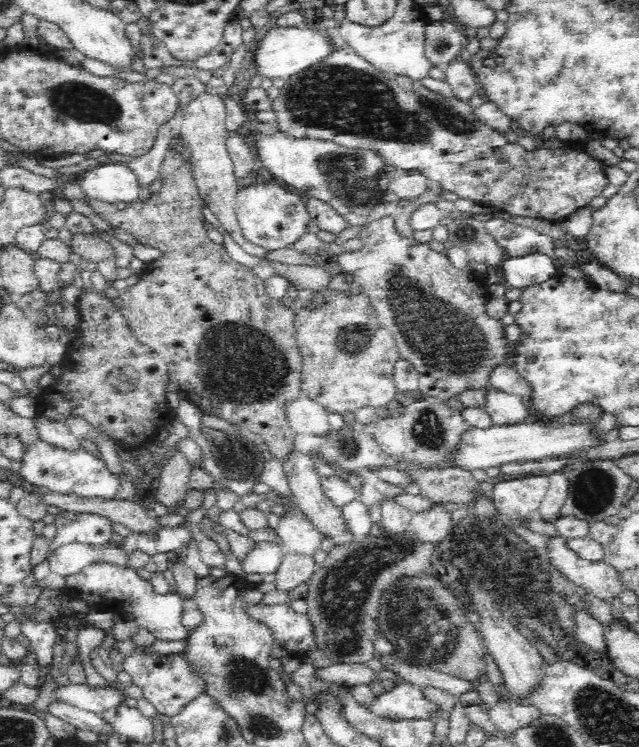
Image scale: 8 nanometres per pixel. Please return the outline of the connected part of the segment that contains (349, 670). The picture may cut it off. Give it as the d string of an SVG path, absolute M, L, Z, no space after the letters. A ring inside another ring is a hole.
M340 663L318 668L318 677L340 687L355 687L376 682L380 671L372 670L366 663Z

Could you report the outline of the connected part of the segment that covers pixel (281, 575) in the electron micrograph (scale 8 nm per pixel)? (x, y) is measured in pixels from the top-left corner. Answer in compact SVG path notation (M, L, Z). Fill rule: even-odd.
M286 552L280 568L275 572L276 588L288 592L312 576L317 569L314 555Z

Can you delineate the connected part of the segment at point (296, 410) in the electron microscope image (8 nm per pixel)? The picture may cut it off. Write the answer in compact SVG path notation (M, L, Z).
M310 398L294 400L286 406L288 421L296 434L302 436L328 436L332 431L329 421L329 412Z

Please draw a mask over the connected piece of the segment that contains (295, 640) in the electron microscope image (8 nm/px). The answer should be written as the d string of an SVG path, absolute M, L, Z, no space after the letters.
M290 604L248 606L250 614L261 619L272 631L276 644L289 653L317 648L311 620L306 612L297 613Z

